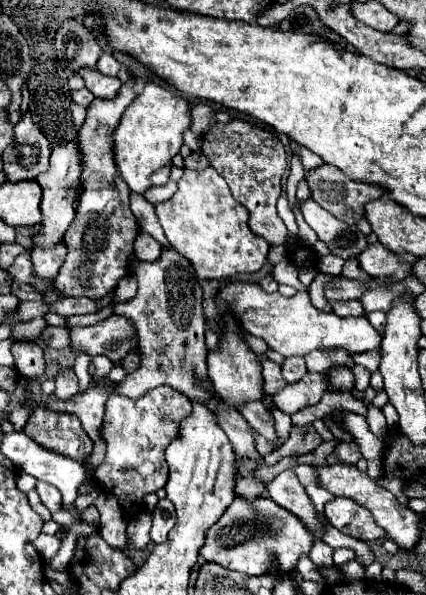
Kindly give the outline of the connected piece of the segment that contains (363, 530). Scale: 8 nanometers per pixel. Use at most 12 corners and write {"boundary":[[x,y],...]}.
{"boundary":[[352,498],[324,512],[334,528],[358,540],[384,538],[372,512]]}

